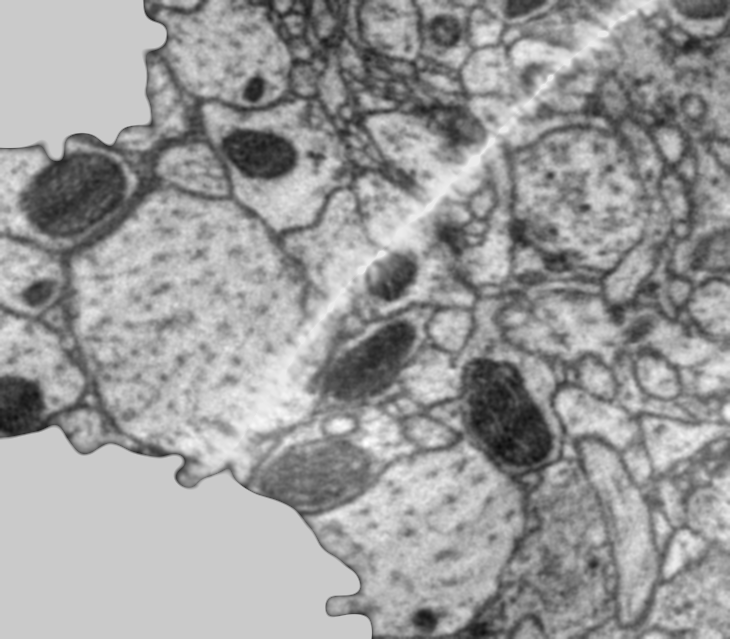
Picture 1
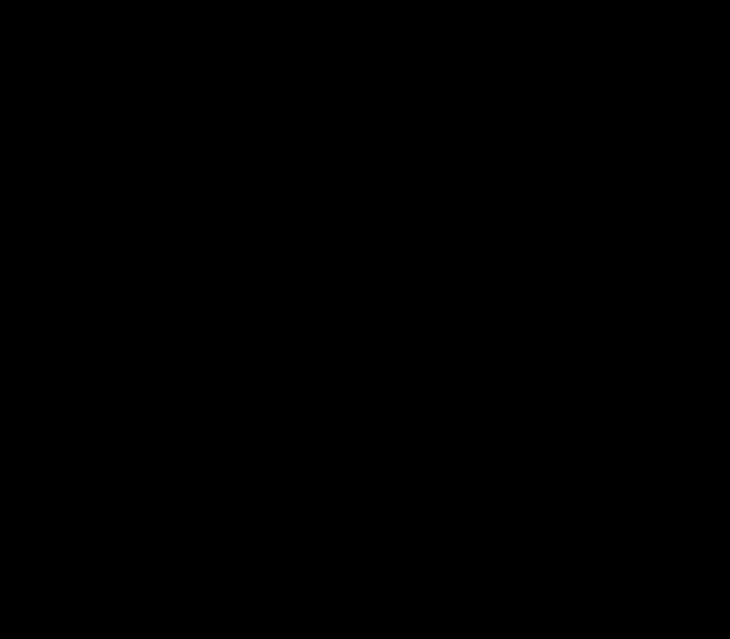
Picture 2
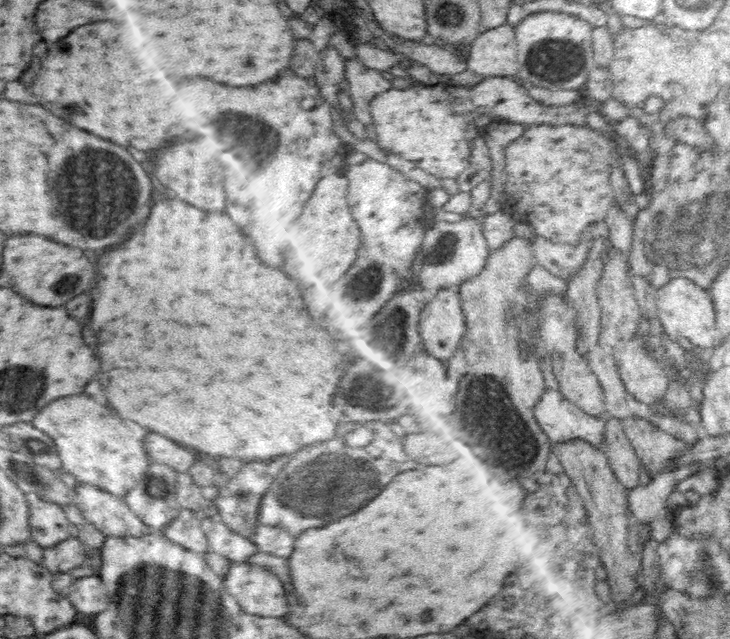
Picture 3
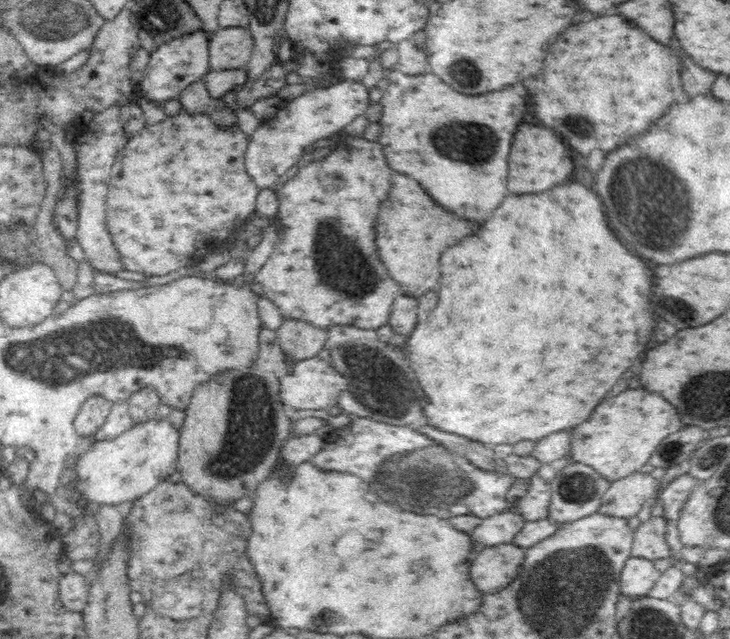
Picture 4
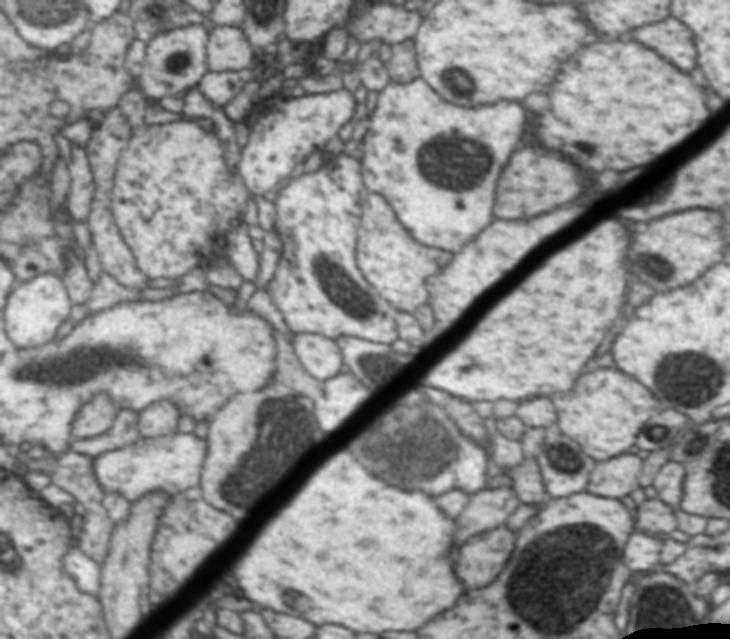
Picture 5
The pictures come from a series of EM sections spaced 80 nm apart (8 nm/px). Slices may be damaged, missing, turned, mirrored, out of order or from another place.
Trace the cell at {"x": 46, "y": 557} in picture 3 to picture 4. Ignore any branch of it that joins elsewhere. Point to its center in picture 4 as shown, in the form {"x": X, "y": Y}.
{"x": 648, "y": 543}

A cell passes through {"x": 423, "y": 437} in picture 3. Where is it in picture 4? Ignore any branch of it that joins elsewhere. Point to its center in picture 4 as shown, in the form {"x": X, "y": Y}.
{"x": 297, "y": 449}

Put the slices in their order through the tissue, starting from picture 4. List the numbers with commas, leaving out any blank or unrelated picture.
4, 5, 1, 3

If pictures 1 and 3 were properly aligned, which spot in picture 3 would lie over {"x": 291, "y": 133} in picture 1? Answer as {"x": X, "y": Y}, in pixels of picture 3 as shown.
{"x": 283, "y": 116}

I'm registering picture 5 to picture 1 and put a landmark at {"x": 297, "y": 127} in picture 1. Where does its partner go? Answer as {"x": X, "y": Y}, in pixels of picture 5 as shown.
{"x": 415, "y": 123}

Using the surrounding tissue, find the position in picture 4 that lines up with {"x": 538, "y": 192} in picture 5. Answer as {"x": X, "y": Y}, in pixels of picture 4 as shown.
{"x": 544, "y": 171}

